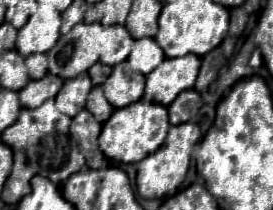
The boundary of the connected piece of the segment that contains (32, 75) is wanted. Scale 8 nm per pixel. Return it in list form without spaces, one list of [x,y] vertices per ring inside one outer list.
[[[31,55],[25,59],[27,63],[27,71],[29,71],[29,79],[41,79],[47,73],[47,59],[45,55]]]

